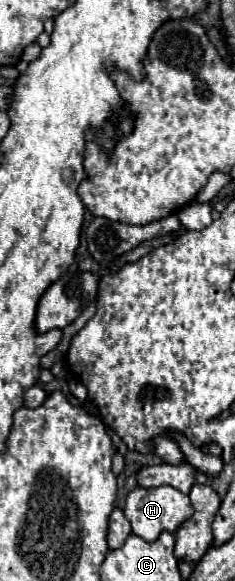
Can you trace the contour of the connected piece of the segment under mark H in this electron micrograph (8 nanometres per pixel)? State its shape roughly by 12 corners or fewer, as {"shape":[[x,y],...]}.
{"shape":[[169,485],[133,489],[123,511],[133,533],[155,541],[193,515]]}

